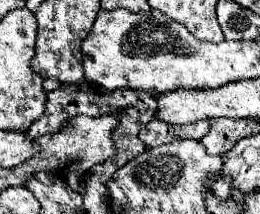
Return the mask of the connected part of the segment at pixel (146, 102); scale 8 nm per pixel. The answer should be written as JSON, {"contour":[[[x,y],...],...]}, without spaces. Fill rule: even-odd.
{"contour":[[[90,82],[66,84],[66,86],[62,86],[62,88],[48,94],[46,110],[44,110],[42,118],[28,128],[28,136],[30,138],[40,138],[44,134],[56,134],[76,114],[90,114],[90,116],[96,117],[118,113],[120,114],[120,124],[114,128],[112,138],[114,138],[116,148],[122,152],[122,150],[130,150],[130,146],[134,146],[136,142],[140,144],[140,140],[138,140],[140,124],[152,122],[156,110],[158,110],[158,100],[154,96],[148,96],[148,92],[130,89],[104,90],[104,88],[100,88],[96,84],[90,84]]]}

